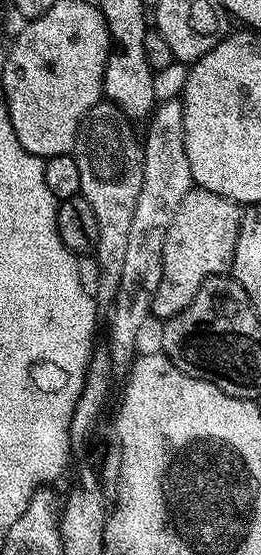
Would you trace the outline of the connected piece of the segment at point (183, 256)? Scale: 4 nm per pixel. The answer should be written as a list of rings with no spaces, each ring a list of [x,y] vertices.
[[[194,187],[183,202],[179,202],[179,210],[175,210],[175,218],[171,218],[171,226],[163,242],[163,282],[159,282],[159,290],[155,290],[152,310],[158,321],[169,320],[191,306],[191,297],[209,276],[220,276],[230,271],[241,213],[242,209],[234,200],[207,188]]]

